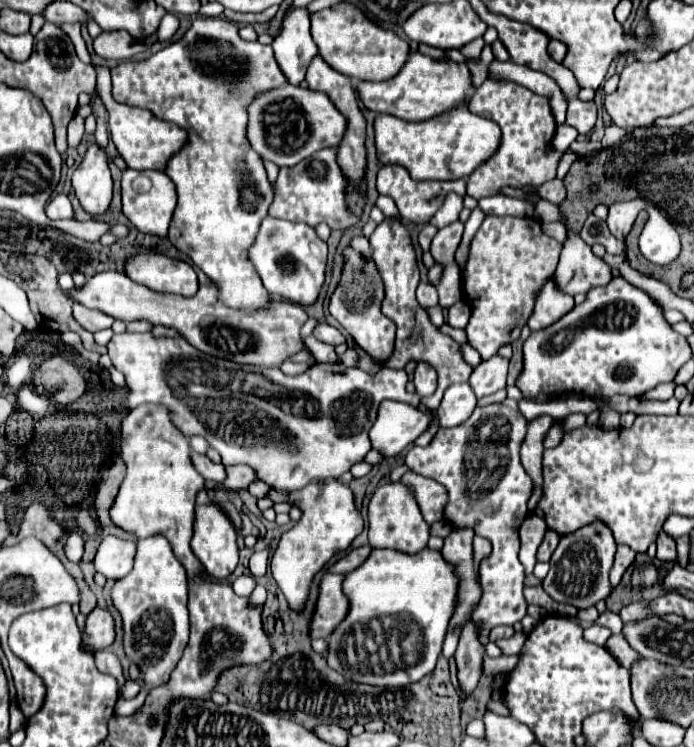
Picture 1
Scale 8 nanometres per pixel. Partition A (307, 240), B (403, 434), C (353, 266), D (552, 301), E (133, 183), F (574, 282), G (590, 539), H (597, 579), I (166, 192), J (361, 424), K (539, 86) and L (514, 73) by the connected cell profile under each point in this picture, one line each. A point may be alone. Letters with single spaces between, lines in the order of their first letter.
A
B
C
D
E I
F
G H
J
K L

